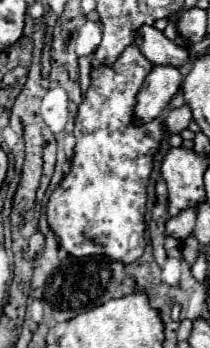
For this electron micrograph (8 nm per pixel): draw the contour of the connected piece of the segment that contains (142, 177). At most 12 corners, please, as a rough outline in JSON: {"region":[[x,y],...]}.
{"region":[[150,60],[92,72],[70,174],[50,194],[60,244],[144,252],[162,118],[132,124]]}

